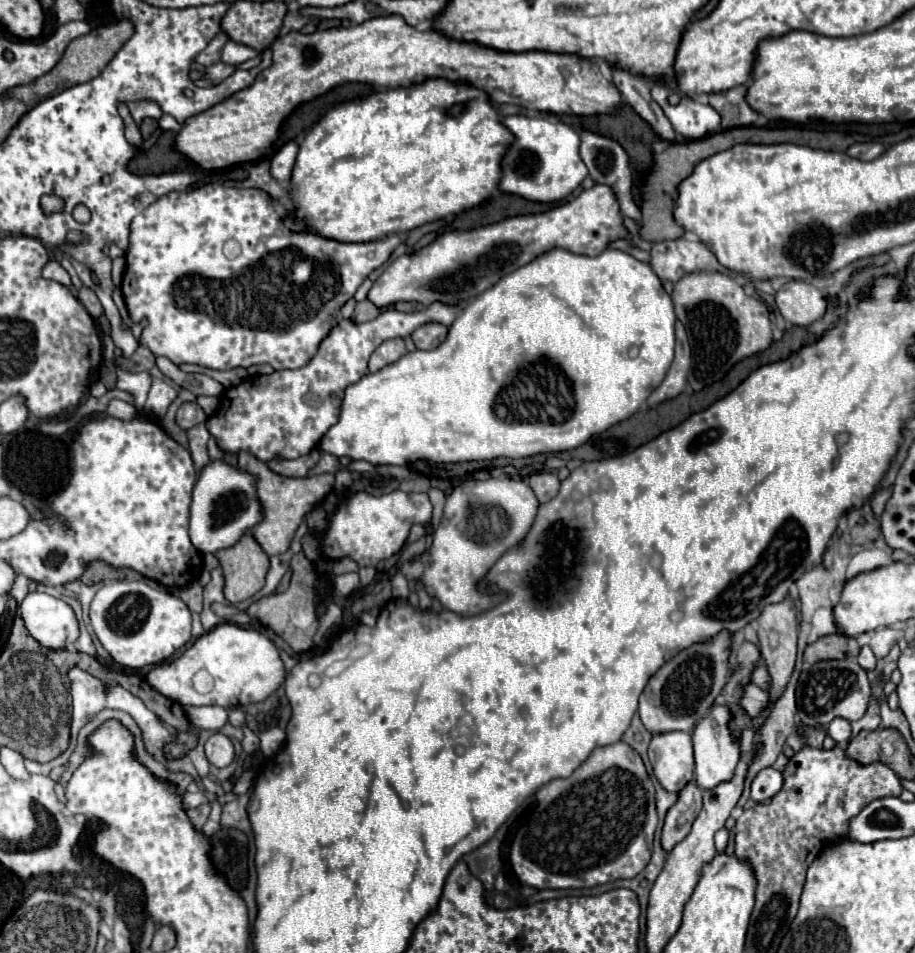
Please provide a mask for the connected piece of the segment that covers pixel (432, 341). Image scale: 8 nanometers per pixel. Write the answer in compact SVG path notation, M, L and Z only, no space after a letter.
M424 324L418 330L414 330L412 340L416 344L416 348L420 350L428 350L428 348L436 348L444 342L444 336L448 334L448 328L442 324Z

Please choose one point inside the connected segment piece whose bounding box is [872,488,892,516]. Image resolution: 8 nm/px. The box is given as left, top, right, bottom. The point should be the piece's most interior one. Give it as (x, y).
(879, 500)

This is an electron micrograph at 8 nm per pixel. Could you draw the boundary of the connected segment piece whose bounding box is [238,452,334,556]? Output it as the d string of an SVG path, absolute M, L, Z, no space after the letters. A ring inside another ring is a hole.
M240 452L238 454L238 468L250 472L252 476L256 476L256 494L258 500L262 504L262 520L250 530L252 536L256 538L256 542L262 546L262 550L272 556L272 554L284 554L292 542L292 536L298 528L298 524L302 522L304 514L318 502L322 500L332 484L334 484L334 474L320 474L320 476L312 476L312 478L286 478L286 476L276 476L276 472L272 472L264 462L256 460L252 454L248 452Z

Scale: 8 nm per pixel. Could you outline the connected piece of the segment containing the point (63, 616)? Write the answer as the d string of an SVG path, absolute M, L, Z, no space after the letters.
M30 592L22 604L20 604L20 616L30 632L30 636L34 640L38 640L44 648L48 650L60 650L60 648L66 648L68 644L68 638L72 638L72 642L80 636L80 624L76 620L76 614L72 610L70 604L66 604L64 600L60 598L54 598L50 594L44 594L44 592Z

